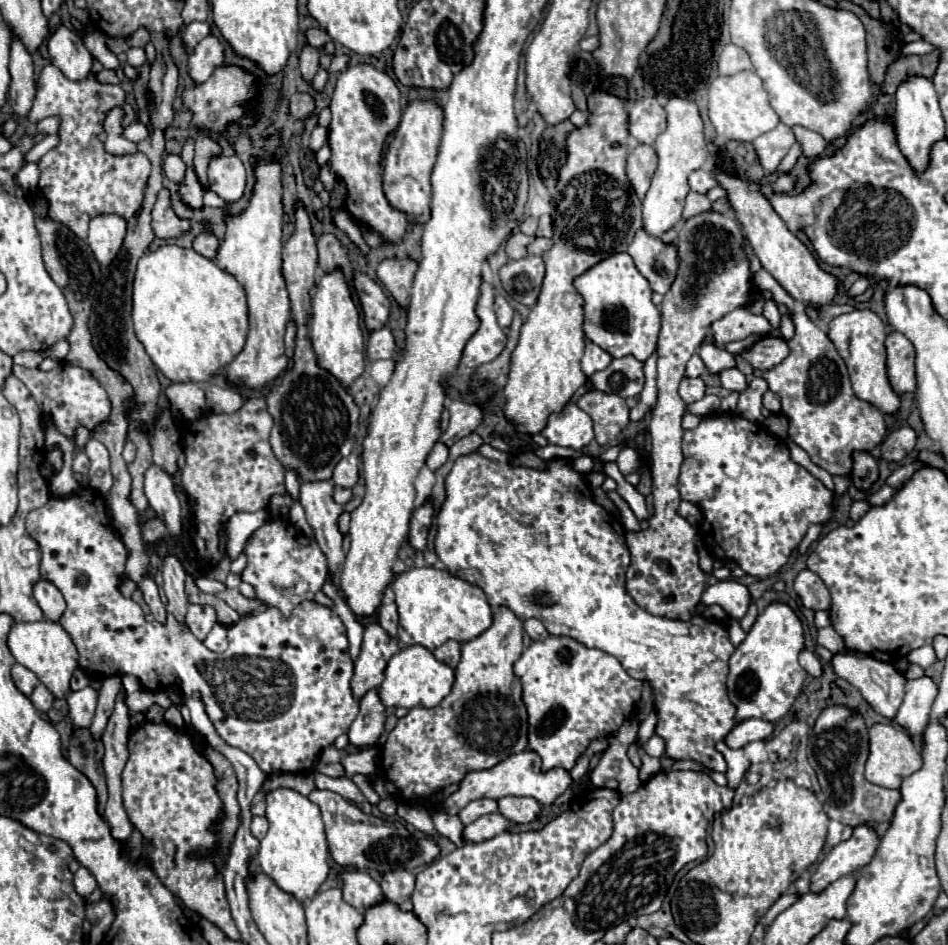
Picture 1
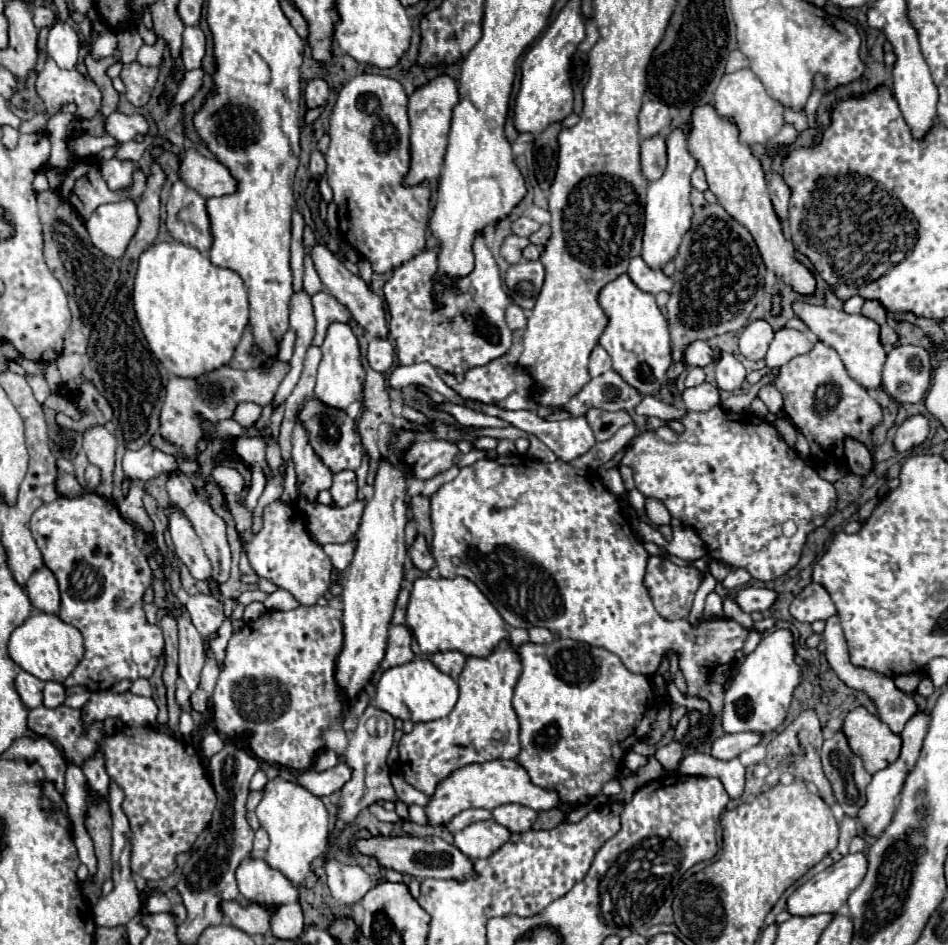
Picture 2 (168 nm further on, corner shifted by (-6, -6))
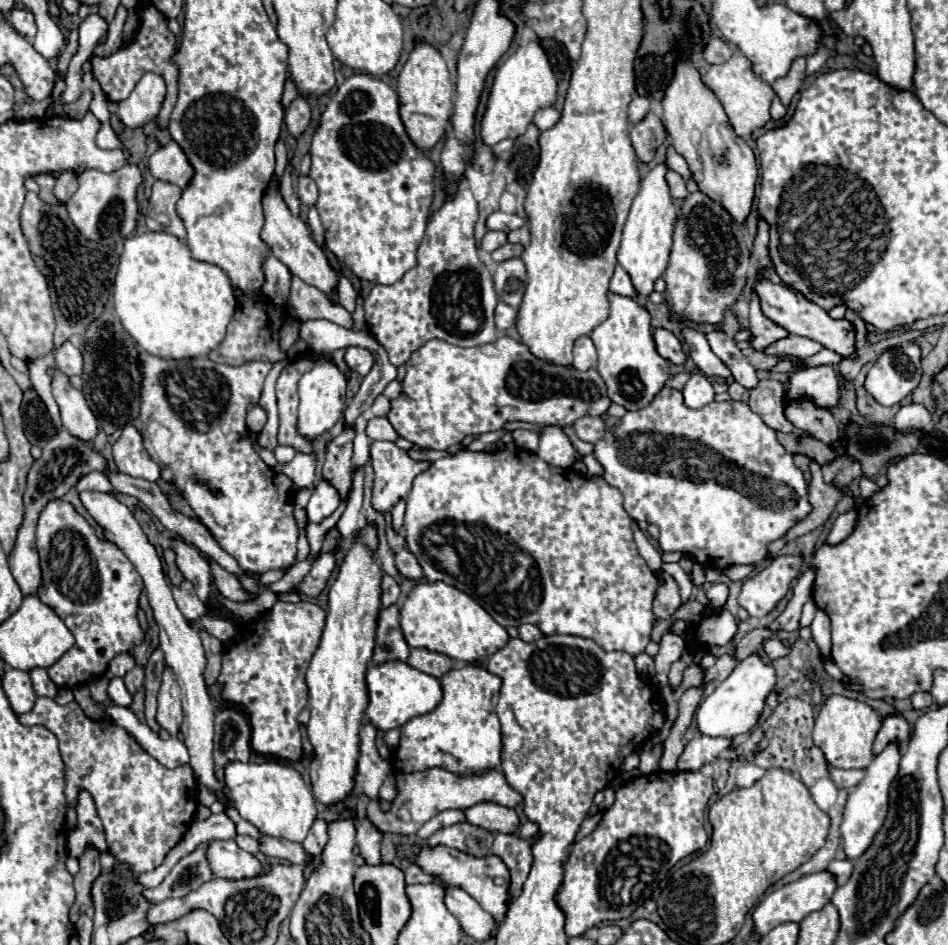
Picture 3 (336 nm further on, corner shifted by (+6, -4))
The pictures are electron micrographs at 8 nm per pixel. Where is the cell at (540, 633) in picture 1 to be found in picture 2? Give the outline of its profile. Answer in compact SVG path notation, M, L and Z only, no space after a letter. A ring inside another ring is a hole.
M532 627L530 629L530 641L538 643L538 645L544 645L544 643L552 643L554 635L544 627Z

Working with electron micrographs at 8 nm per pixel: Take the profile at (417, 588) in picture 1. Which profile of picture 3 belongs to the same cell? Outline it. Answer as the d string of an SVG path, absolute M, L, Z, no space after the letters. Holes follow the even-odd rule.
M442 581L418 583L400 609L400 625L410 647L444 653L450 659L474 663L486 659L508 643L508 633L472 597Z

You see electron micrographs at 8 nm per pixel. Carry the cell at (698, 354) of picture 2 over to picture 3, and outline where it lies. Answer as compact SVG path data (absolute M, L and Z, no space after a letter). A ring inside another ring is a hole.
M654 329L652 337L654 337L654 343L656 343L656 351L658 351L664 359L670 359L670 361L676 363L676 365L682 365L682 363L684 363L686 355L684 355L684 351L682 351L680 339L678 339L674 333L670 333L670 331L666 331L666 329Z

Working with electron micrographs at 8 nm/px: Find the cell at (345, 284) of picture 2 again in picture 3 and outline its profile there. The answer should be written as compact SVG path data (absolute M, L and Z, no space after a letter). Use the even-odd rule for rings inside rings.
M272 175L272 181L270 181L268 189L264 189L262 207L264 207L266 223L262 227L262 235L260 237L268 245L270 253L274 257L278 257L292 271L292 275L300 277L304 283L314 285L316 289L320 289L324 293L328 293L330 289L334 289L338 285L336 271L328 265L328 259L326 259L324 251L314 243L308 225L286 207L284 199L282 199L282 193L280 193L280 187L276 183L276 175Z

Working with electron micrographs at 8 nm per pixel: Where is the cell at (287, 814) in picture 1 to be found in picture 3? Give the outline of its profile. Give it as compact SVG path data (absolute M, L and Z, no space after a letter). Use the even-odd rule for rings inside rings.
M228 761L228 765L224 765L224 785L230 789L230 797L238 813L264 835L300 843L304 841L316 819L318 809L312 791L304 783L302 775L288 763Z

